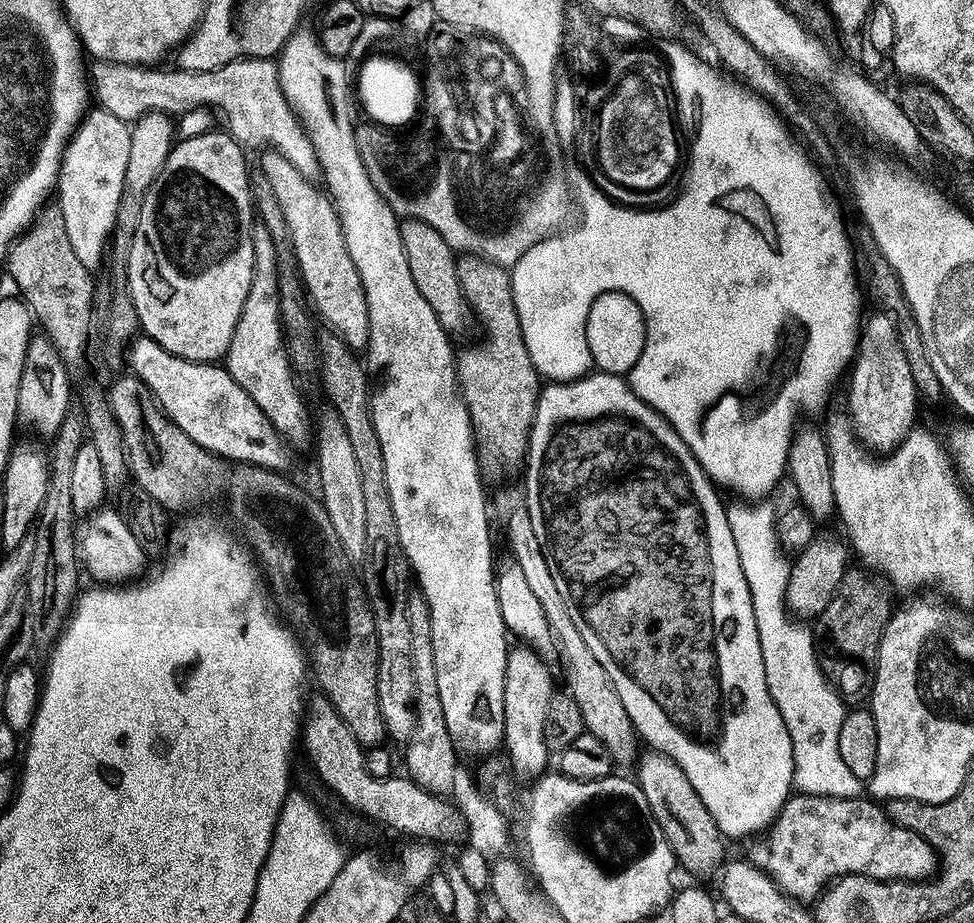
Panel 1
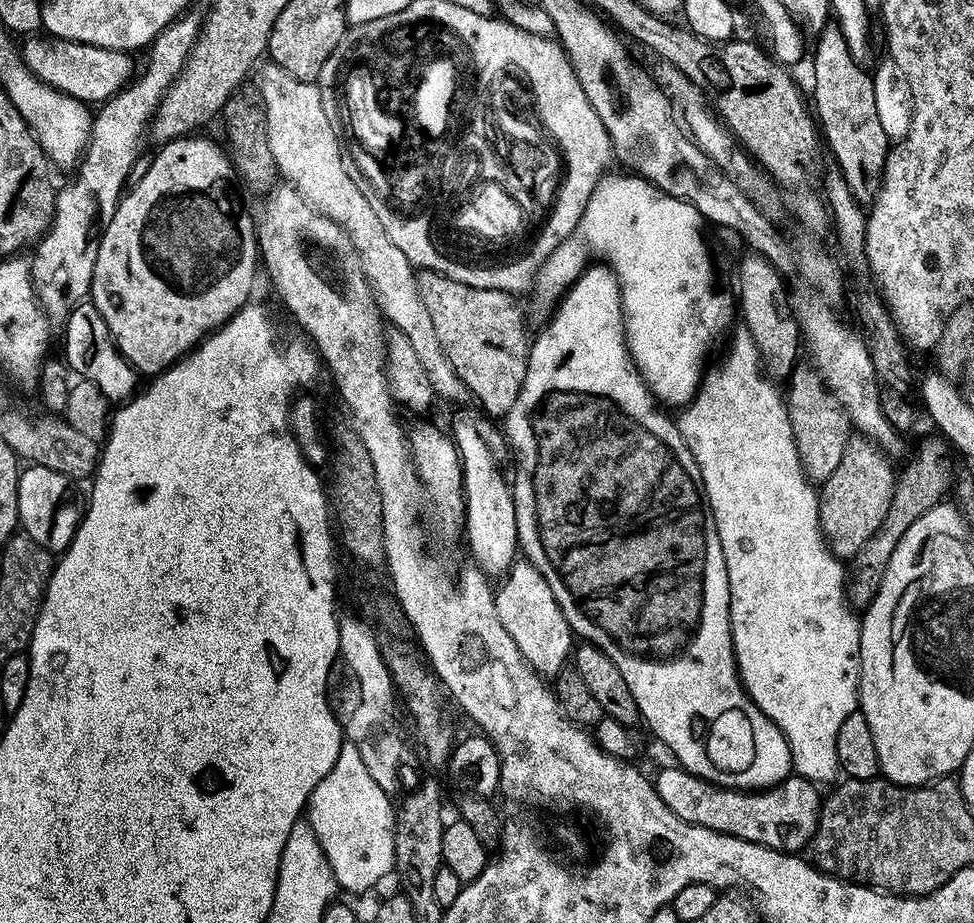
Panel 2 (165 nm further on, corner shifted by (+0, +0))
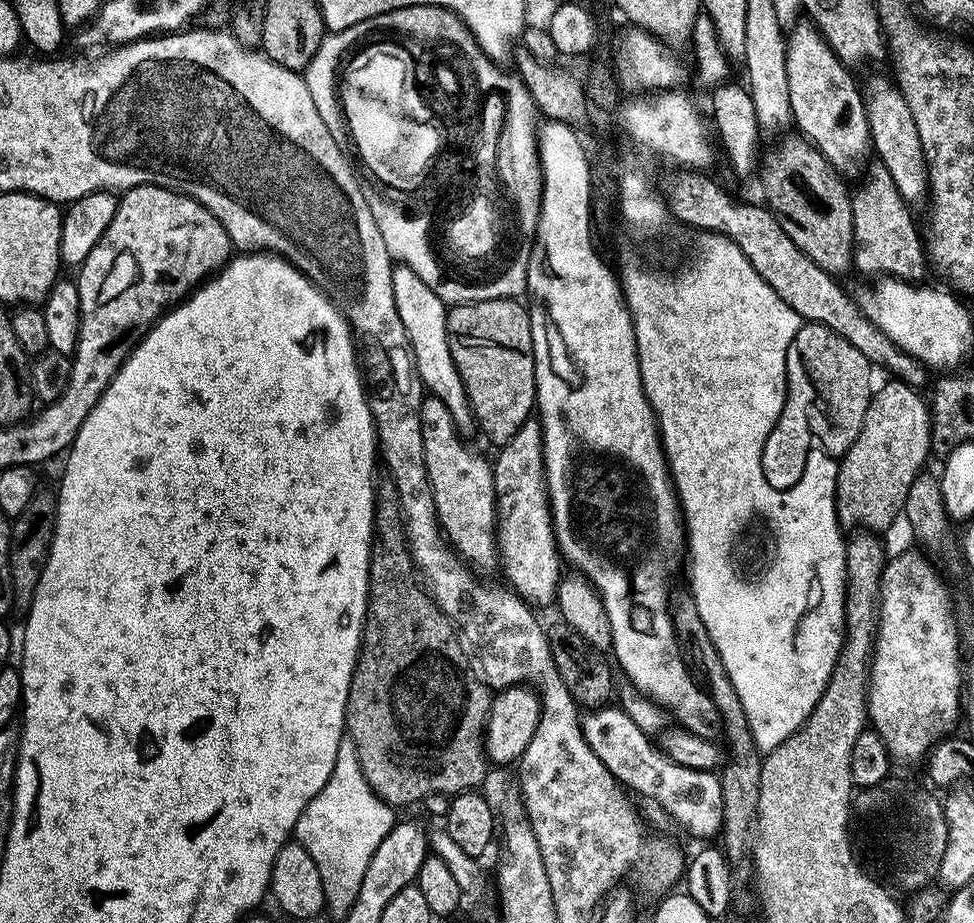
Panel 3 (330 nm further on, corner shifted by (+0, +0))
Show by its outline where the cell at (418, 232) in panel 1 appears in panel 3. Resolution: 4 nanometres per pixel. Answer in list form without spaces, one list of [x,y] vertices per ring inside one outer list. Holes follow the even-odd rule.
[[[506,297],[453,304],[448,309],[448,345],[454,366],[464,383],[468,404],[472,407],[475,427],[481,428],[496,446],[514,438],[536,407],[536,363],[532,357],[532,331],[527,307],[519,299]]]

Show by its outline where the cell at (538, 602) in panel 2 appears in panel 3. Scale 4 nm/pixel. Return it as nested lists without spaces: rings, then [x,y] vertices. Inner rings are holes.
[[[530,418],[504,444],[499,445],[496,460],[491,461],[496,491],[496,550],[498,564],[504,568],[511,591],[529,605],[551,605],[561,582],[562,557],[552,529],[552,511],[548,505],[548,487],[544,481],[544,447],[540,421]]]

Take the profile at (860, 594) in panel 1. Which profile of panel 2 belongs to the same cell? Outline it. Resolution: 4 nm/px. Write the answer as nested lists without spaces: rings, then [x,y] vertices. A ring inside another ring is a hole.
[[[928,434],[919,442],[920,453],[917,454],[916,461],[899,469],[894,498],[890,498],[890,510],[886,510],[882,526],[878,526],[878,530],[874,530],[874,538],[870,538],[870,542],[866,542],[866,546],[862,546],[862,550],[851,557],[850,571],[846,576],[846,592],[849,597],[861,596],[864,602],[871,601],[878,586],[882,586],[886,566],[890,566],[890,558],[894,558],[894,550],[898,550],[898,542],[902,542],[906,530],[910,530],[910,526],[914,526],[914,522],[918,522],[926,510],[941,503],[949,495],[954,475],[954,463],[951,460],[954,452],[948,440],[940,434]]]

